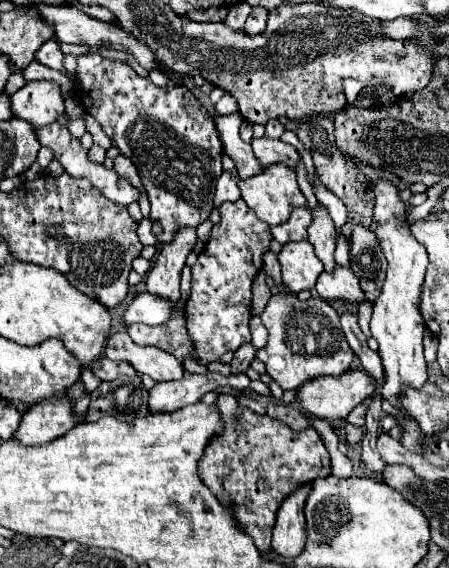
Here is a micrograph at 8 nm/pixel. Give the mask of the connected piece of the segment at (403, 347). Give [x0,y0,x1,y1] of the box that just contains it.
[371,182,427,454]

